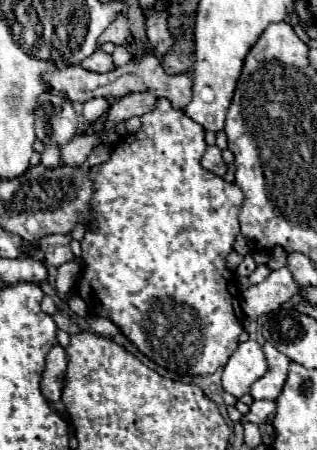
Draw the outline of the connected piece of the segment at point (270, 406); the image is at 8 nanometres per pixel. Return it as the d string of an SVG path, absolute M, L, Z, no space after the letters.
M253 401L249 405L249 413L241 417L243 423L271 423L275 417L275 401Z

